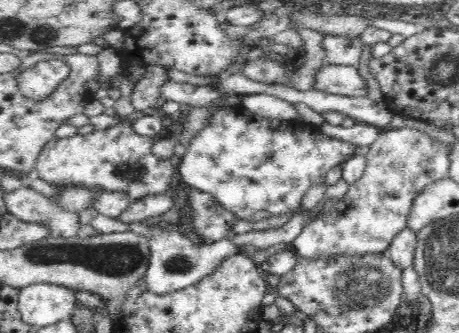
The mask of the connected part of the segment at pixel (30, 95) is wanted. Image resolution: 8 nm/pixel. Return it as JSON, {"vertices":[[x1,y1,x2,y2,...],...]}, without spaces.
{"vertices":[[61,57,38,62,34,67,16,74,18,90,28,100,45,100,68,77,71,70,71,62]]}

